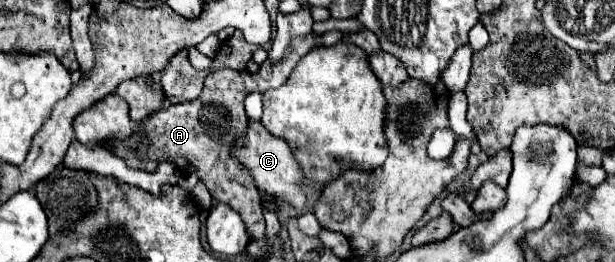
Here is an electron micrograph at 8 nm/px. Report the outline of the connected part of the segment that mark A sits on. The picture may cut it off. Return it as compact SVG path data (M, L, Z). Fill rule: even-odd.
M314 31L306 37L296 37L294 45L290 45L290 53L282 61L266 59L260 69L254 73L250 71L234 71L234 69L218 69L210 73L204 81L204 89L198 99L186 101L180 105L170 105L168 109L158 109L156 113L148 115L140 125L124 141L112 141L106 145L114 155L122 157L128 167L142 169L142 171L156 171L160 159L172 159L182 173L196 173L208 187L210 195L218 203L230 205L236 213L240 213L242 221L252 239L264 237L264 215L260 209L260 191L254 189L250 173L234 161L230 155L230 143L246 131L246 113L244 113L244 99L254 91L266 91L272 87L280 87L288 77L290 71L296 67L300 57L304 57L310 49L322 45L320 35ZM138 145L144 145L146 153L138 157Z

